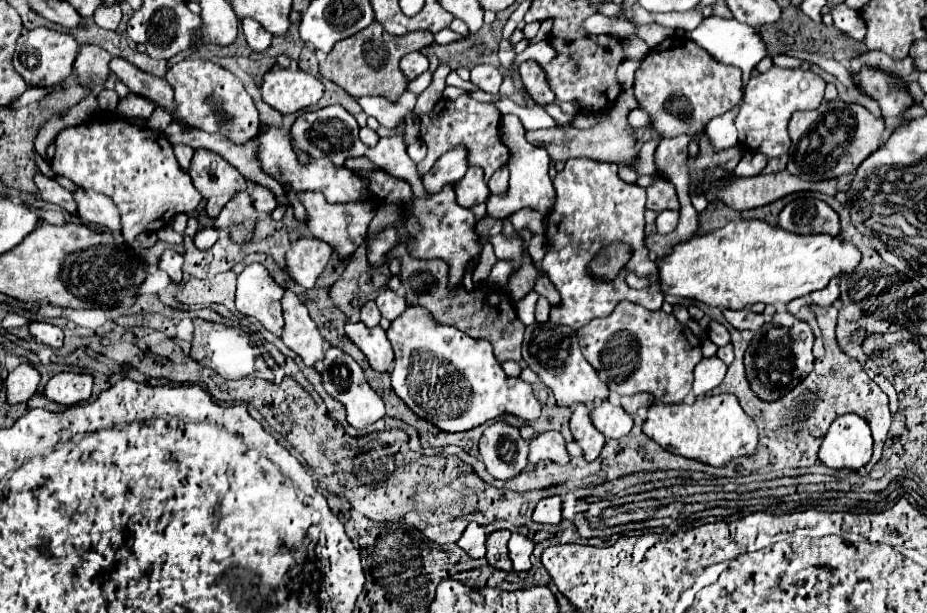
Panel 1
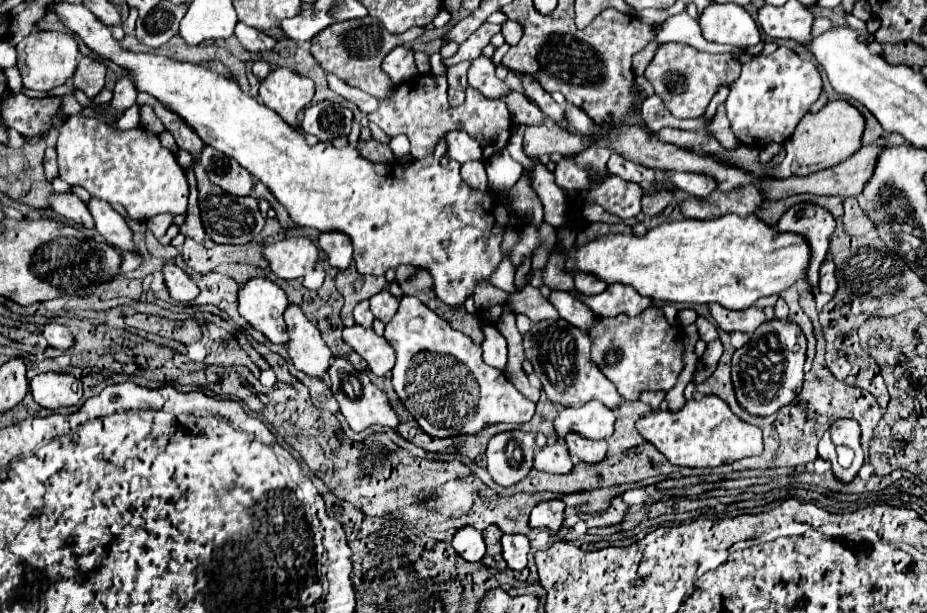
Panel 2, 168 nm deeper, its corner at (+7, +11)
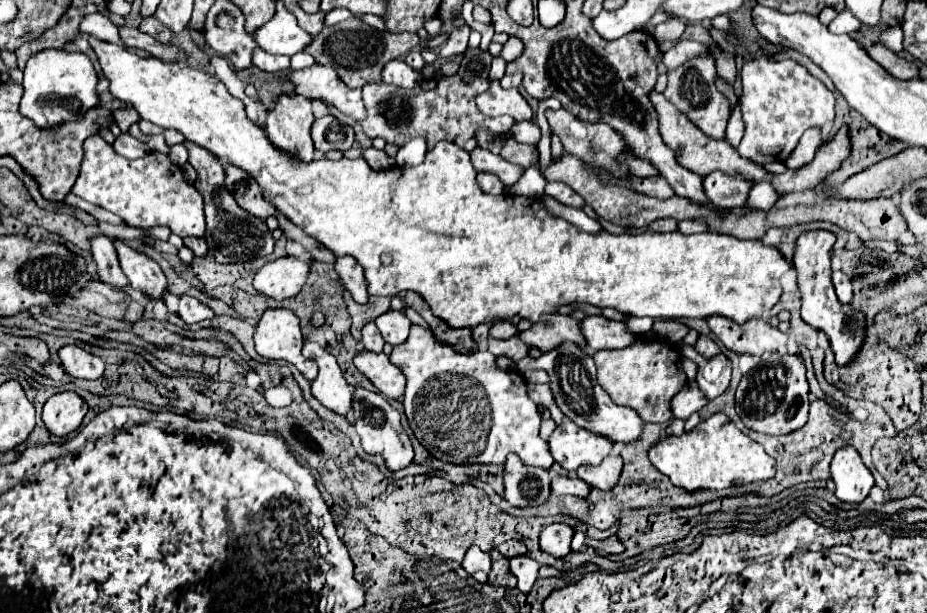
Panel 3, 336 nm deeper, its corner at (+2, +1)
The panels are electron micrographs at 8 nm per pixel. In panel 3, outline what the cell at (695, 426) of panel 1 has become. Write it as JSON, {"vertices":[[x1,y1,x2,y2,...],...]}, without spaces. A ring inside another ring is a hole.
{"vertices":[[713,414,711,418,699,422,691,432,681,436,661,438,649,448,649,458,659,472,667,474,675,486,685,490,717,490,731,484,769,480,775,476,775,460,761,444,743,434,725,414]]}

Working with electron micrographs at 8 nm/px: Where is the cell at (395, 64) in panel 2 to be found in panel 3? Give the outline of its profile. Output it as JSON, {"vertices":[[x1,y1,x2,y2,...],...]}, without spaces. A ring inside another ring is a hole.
{"vertices":[[391,60,383,68,383,82,395,84,395,86,405,88,405,90,415,88,423,80,425,80,423,74,413,70,411,66,407,66,407,62,403,62,403,60]]}

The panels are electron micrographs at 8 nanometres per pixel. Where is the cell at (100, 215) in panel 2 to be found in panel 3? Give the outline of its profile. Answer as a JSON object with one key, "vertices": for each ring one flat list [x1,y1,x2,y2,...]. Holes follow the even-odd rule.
{"vertices":[[115,238,113,244,119,254,121,268,123,268,125,276,129,278,129,284,143,294,161,298,163,290,167,288,167,280,165,280,165,274,161,272,159,264,155,260,147,258,147,254,139,254,137,250,131,250,119,238]]}

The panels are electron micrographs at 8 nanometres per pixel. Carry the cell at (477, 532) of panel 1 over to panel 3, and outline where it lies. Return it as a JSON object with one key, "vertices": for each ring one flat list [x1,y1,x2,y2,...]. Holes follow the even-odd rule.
{"vertices":[[471,546,461,562,461,566,477,580,477,582,487,582,487,574,491,570,491,558,489,552,483,552,477,546]]}

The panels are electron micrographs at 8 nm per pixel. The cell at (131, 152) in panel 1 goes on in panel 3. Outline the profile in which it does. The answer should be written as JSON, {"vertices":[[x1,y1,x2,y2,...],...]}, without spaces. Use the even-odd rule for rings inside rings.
{"vertices":[[99,134,89,136,83,142,83,162,79,176,71,188,73,194,83,200,103,206,109,212,115,212,125,220,127,226,151,228,151,226,169,226,173,234,185,236,203,236,205,234,205,216,203,216,203,196,195,186,187,184,181,168,171,164,167,154,149,152,143,158,127,160,119,156,113,146,109,146]]}

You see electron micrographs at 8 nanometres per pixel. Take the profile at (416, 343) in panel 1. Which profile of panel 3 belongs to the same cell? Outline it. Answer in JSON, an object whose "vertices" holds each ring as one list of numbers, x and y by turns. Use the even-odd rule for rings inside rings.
{"vertices":[[413,324,407,342,393,346,389,358,407,378,403,396,405,414,415,438,431,452,431,456,451,464,503,464,505,456,515,452,529,466,549,468,553,464,547,442,539,438,539,410,527,396,523,376,499,370,495,366,495,356,489,350,459,354,453,346,439,342,429,328]]}

